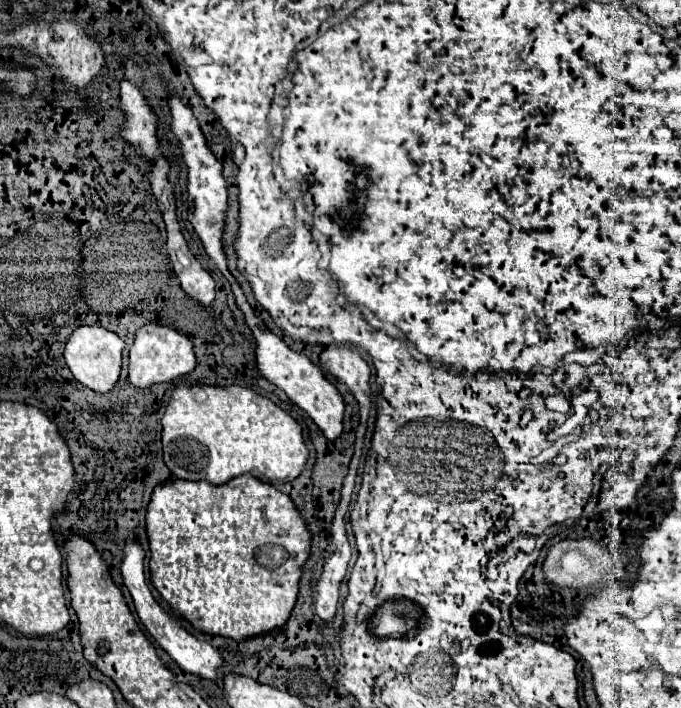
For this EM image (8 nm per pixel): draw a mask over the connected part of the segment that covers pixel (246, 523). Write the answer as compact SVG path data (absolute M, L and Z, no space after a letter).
M236 476L228 484L220 484L220 486L214 486L206 480L188 482L188 480L168 478L168 480L160 482L152 492L152 498L150 498L150 504L146 510L146 534L148 534L148 544L150 544L150 552L152 552L152 556L150 556L152 586L168 602L172 612L182 616L186 622L190 622L198 632L226 636L232 640L246 640L246 638L270 632L276 626L280 628L288 622L290 612L298 598L298 580L302 574L302 566L310 554L310 532L306 530L306 524L304 524L302 516L298 514L298 510L294 508L292 500L286 494L282 494L280 490L276 490L274 486L268 486L266 482L260 482L252 476Z

